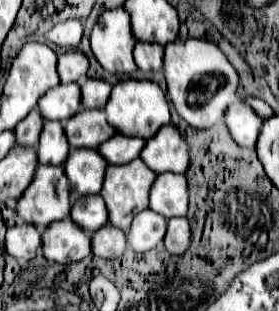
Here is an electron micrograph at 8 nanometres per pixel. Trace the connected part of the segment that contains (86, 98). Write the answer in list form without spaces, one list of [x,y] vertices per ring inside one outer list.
[[[87,79],[81,85],[81,105],[85,109],[101,109],[109,101],[111,95],[111,85],[101,79]]]

